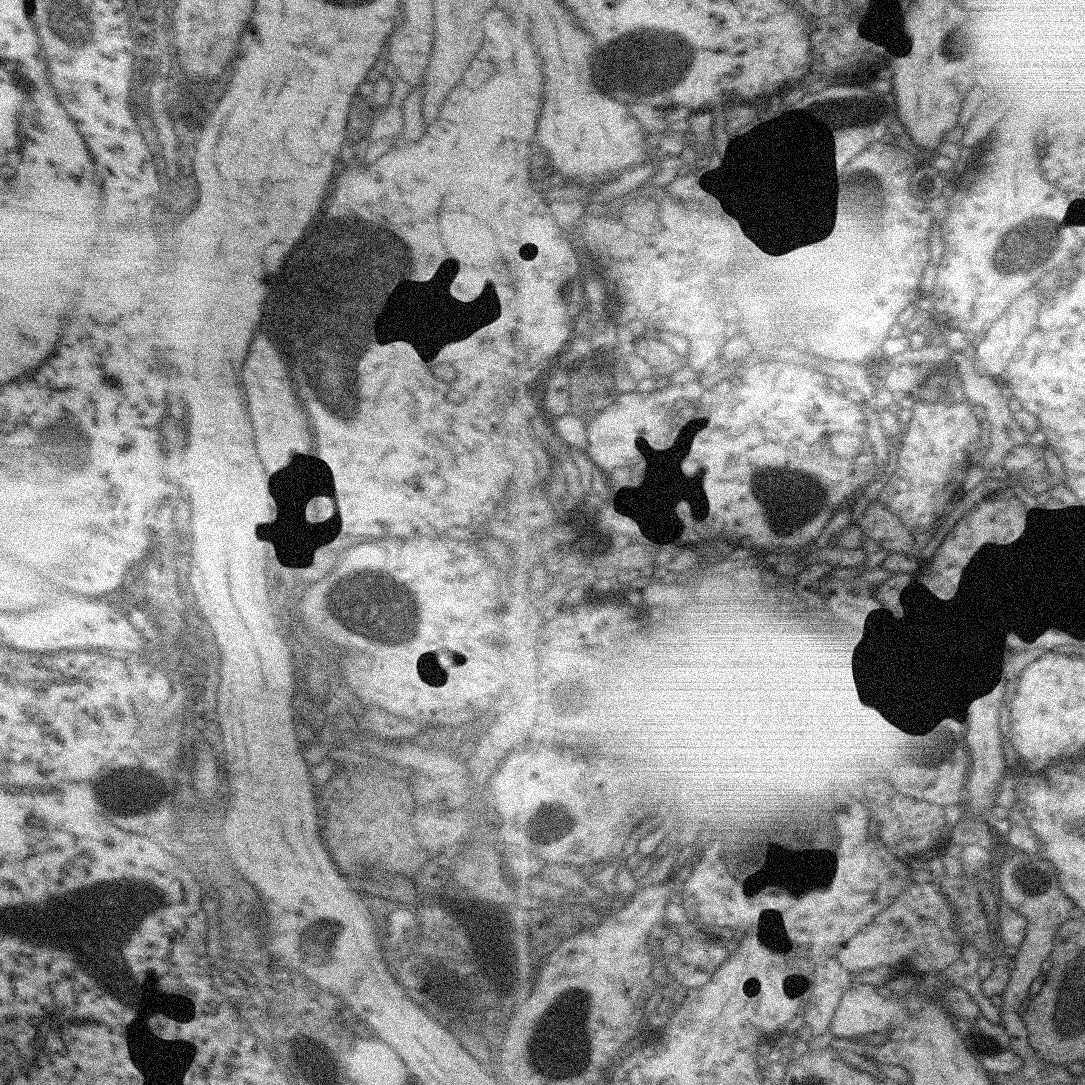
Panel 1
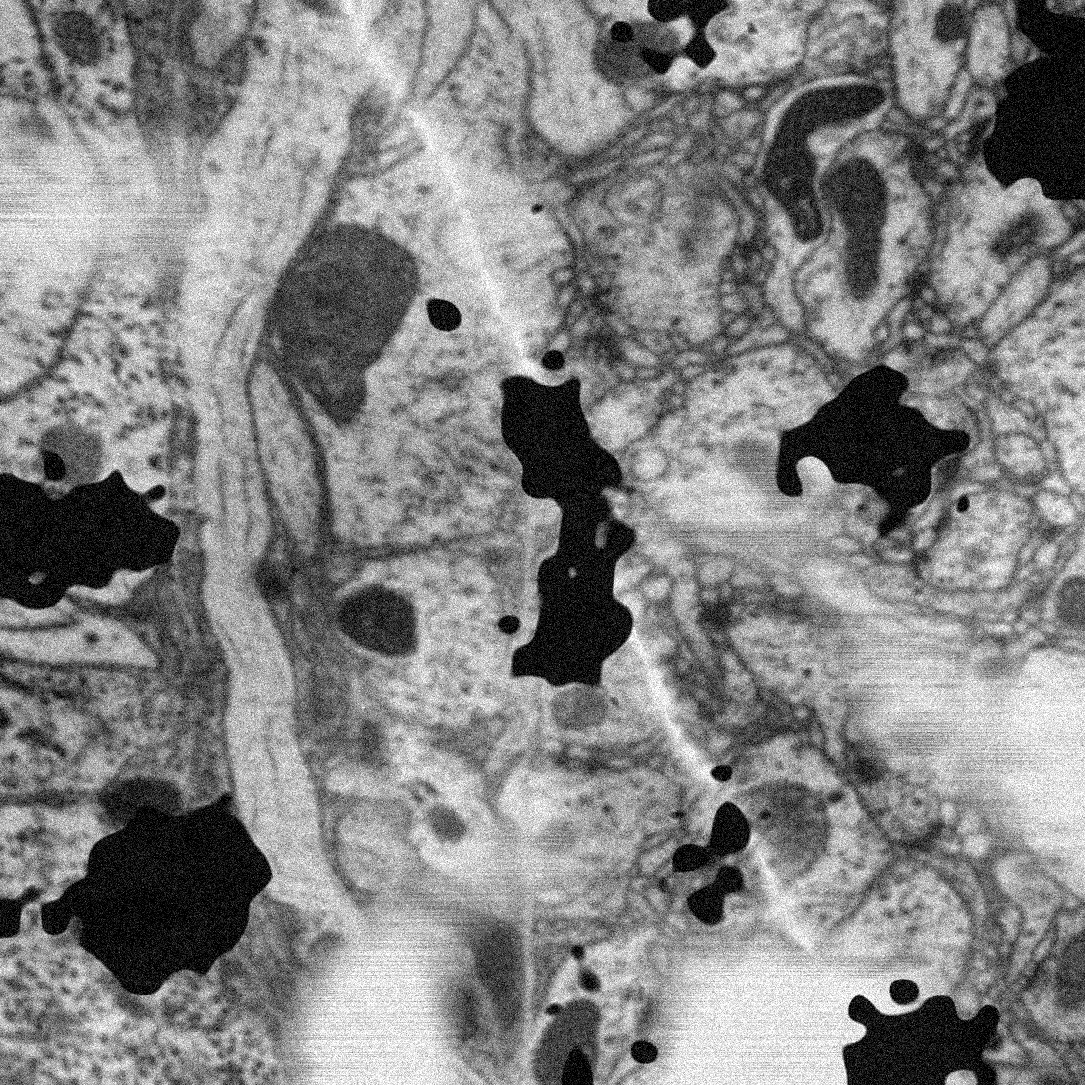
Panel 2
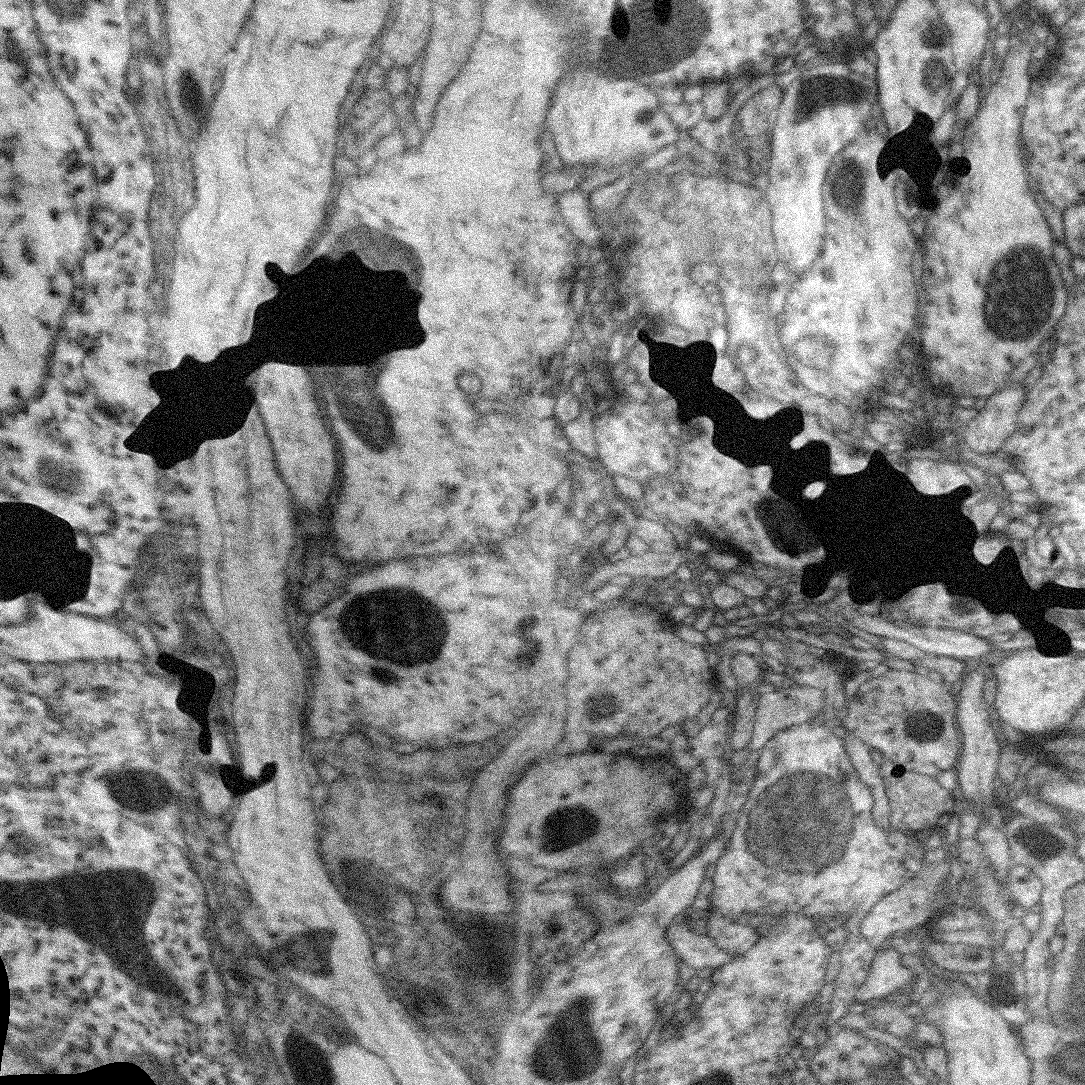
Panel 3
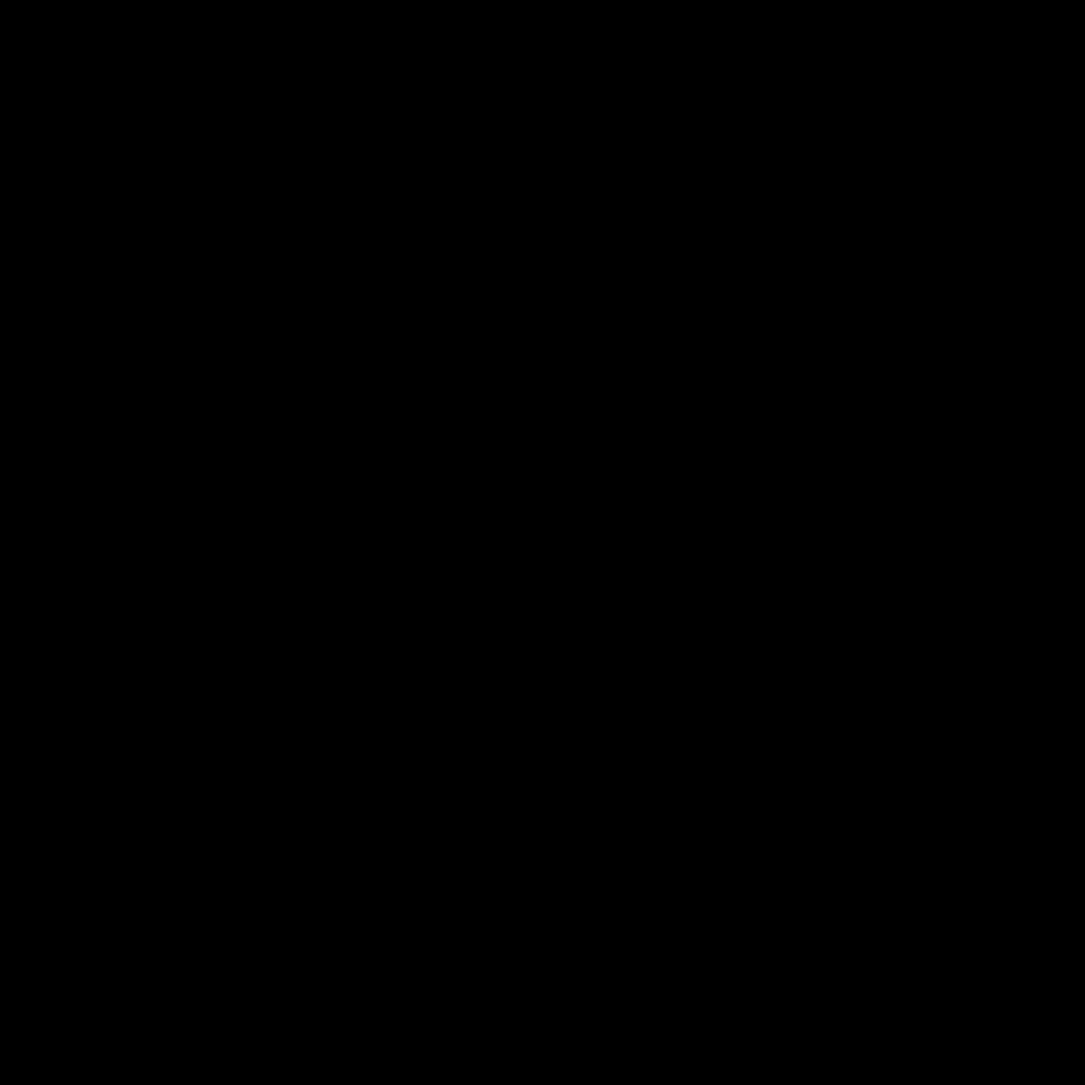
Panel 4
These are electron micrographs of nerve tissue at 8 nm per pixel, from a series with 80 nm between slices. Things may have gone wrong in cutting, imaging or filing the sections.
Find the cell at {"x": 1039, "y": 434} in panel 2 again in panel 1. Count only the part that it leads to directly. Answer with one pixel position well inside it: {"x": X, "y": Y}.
{"x": 1007, "y": 434}

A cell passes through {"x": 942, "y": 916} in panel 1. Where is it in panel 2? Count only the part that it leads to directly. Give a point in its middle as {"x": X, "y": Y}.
{"x": 916, "y": 927}

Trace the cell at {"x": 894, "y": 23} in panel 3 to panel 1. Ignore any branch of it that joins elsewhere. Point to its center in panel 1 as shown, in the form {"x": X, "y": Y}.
{"x": 933, "y": 63}

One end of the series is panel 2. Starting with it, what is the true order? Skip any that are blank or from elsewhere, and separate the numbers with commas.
2, 1, 3

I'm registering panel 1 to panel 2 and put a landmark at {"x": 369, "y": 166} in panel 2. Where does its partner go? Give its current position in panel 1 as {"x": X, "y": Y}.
{"x": 363, "y": 153}

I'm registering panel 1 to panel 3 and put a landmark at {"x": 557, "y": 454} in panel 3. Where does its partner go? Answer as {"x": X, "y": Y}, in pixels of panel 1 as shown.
{"x": 541, "y": 445}

